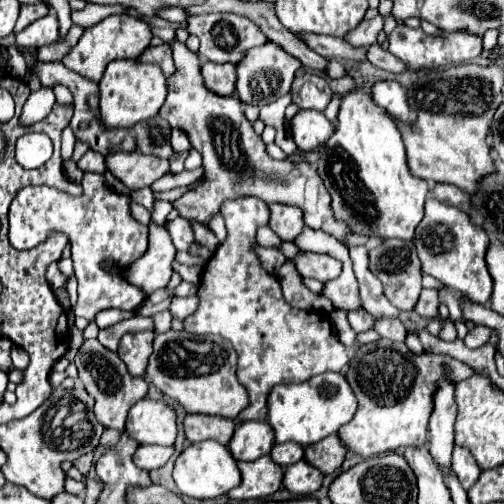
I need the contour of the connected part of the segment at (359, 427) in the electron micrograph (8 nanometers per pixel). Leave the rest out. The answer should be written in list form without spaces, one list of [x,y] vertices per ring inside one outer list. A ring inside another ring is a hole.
[[[378,340],[378,342],[372,342],[372,344],[364,344],[356,350],[354,358],[350,360],[350,368],[346,372],[346,380],[358,400],[358,410],[354,414],[354,418],[344,424],[340,430],[338,430],[338,436],[342,440],[342,444],[352,452],[352,454],[358,454],[358,456],[376,456],[376,454],[388,454],[388,452],[394,452],[398,450],[400,446],[420,446],[424,444],[428,438],[428,416],[430,416],[430,410],[432,410],[432,392],[434,392],[434,386],[436,382],[440,380],[440,376],[444,374],[444,364],[450,366],[450,372],[448,372],[448,378],[452,382],[458,382],[458,380],[464,380],[468,376],[472,376],[472,368],[466,366],[464,362],[458,362],[454,358],[448,358],[448,356],[442,356],[442,354],[422,354],[422,356],[416,356],[412,354],[404,344],[396,344],[396,342],[390,342],[390,340]]]

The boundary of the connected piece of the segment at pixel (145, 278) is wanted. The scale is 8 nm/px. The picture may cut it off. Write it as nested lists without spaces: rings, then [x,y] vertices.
[[[150,224],[150,244],[144,256],[128,268],[128,280],[140,284],[146,294],[152,294],[158,288],[164,288],[172,276],[172,260],[176,248],[166,232],[166,228]]]

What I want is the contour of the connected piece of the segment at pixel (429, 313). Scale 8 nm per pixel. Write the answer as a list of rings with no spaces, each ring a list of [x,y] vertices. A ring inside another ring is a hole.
[[[422,290],[420,300],[414,310],[424,318],[438,318],[438,306],[440,306],[438,292],[436,290]]]

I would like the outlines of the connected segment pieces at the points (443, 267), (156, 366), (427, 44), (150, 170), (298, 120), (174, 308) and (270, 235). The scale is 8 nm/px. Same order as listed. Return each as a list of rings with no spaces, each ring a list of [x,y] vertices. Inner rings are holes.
[[[434,198],[426,200],[426,214],[422,222],[416,228],[416,250],[418,258],[422,262],[422,270],[436,280],[440,280],[444,286],[456,288],[460,292],[468,292],[468,298],[478,304],[488,304],[492,296],[492,278],[486,268],[486,248],[490,244],[488,234],[484,228],[470,222],[468,214],[442,204]]]
[[[168,330],[154,338],[154,352],[150,354],[146,380],[162,394],[176,400],[188,414],[208,414],[222,418],[236,418],[248,406],[244,386],[236,378],[236,350],[220,336],[196,336],[188,332]]]
[[[404,24],[396,26],[394,32],[388,36],[388,52],[396,58],[404,60],[408,70],[420,70],[420,68],[438,68],[446,64],[464,64],[480,56],[482,52],[482,36],[470,34],[466,30],[454,30],[454,32],[442,32],[440,36],[430,36],[422,28],[408,28]]]
[[[114,152],[106,156],[106,168],[130,190],[150,186],[170,171],[169,160],[134,152]]]
[[[298,110],[290,120],[290,134],[300,150],[312,150],[324,144],[334,132],[334,126],[318,110]]]
[[[188,296],[188,298],[174,298],[170,308],[172,316],[176,320],[184,320],[184,316],[190,316],[196,310],[196,296]]]
[[[264,226],[264,228],[256,234],[256,238],[258,238],[258,244],[260,244],[260,246],[272,246],[272,248],[278,248],[278,246],[282,244],[280,236],[278,236],[272,228],[268,228],[268,226]]]

